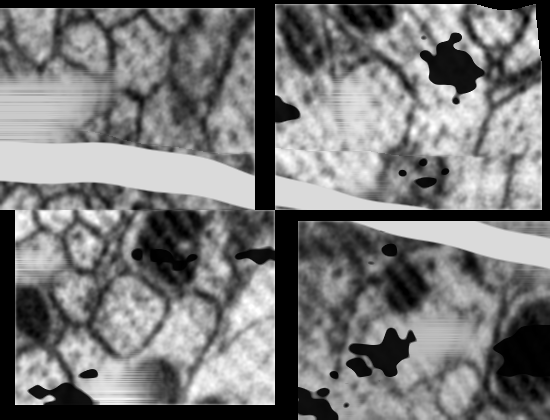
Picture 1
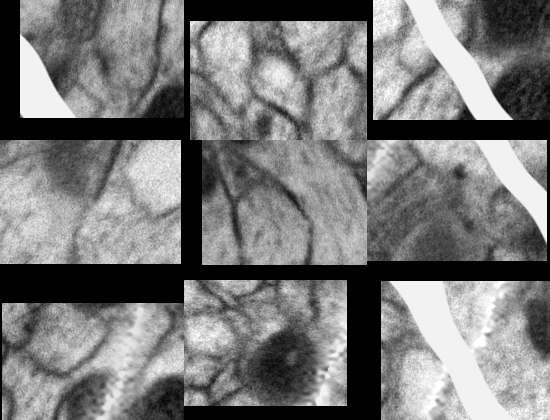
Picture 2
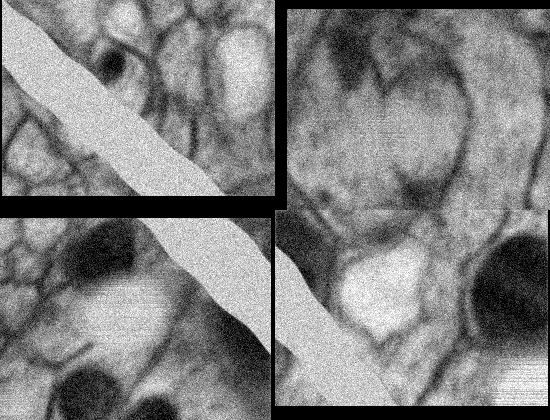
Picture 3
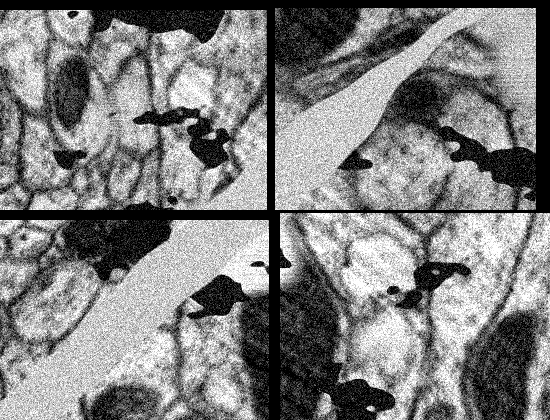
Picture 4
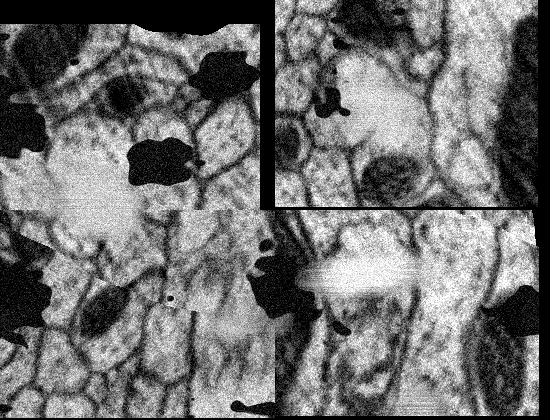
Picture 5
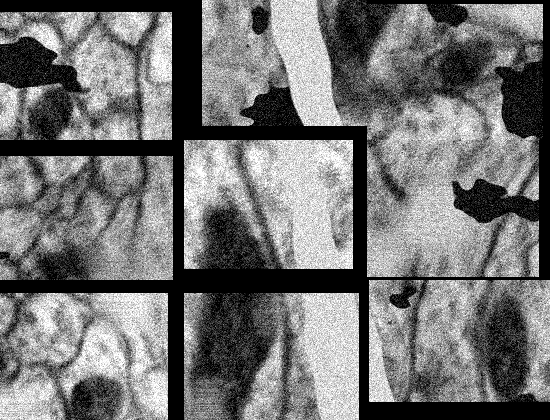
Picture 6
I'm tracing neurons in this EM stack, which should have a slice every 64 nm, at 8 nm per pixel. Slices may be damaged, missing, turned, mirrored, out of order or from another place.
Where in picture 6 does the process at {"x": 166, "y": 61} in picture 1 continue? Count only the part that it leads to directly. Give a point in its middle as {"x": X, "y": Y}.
{"x": 119, "y": 167}

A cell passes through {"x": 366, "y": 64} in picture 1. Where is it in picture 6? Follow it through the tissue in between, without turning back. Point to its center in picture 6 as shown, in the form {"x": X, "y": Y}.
{"x": 433, "y": 142}

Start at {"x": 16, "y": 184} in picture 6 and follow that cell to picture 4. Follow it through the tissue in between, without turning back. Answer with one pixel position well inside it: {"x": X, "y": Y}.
{"x": 46, "y": 167}

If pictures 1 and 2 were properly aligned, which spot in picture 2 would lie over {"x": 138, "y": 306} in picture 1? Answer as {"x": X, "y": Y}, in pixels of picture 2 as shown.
{"x": 79, "y": 324}

